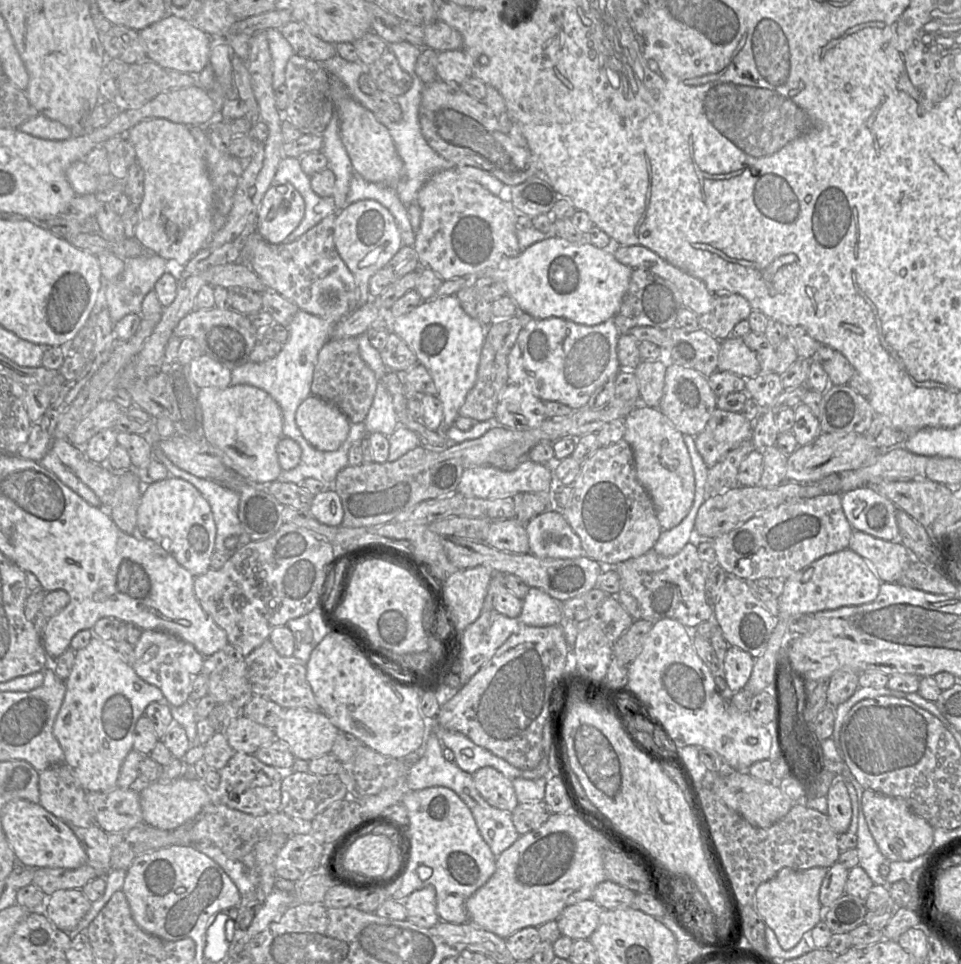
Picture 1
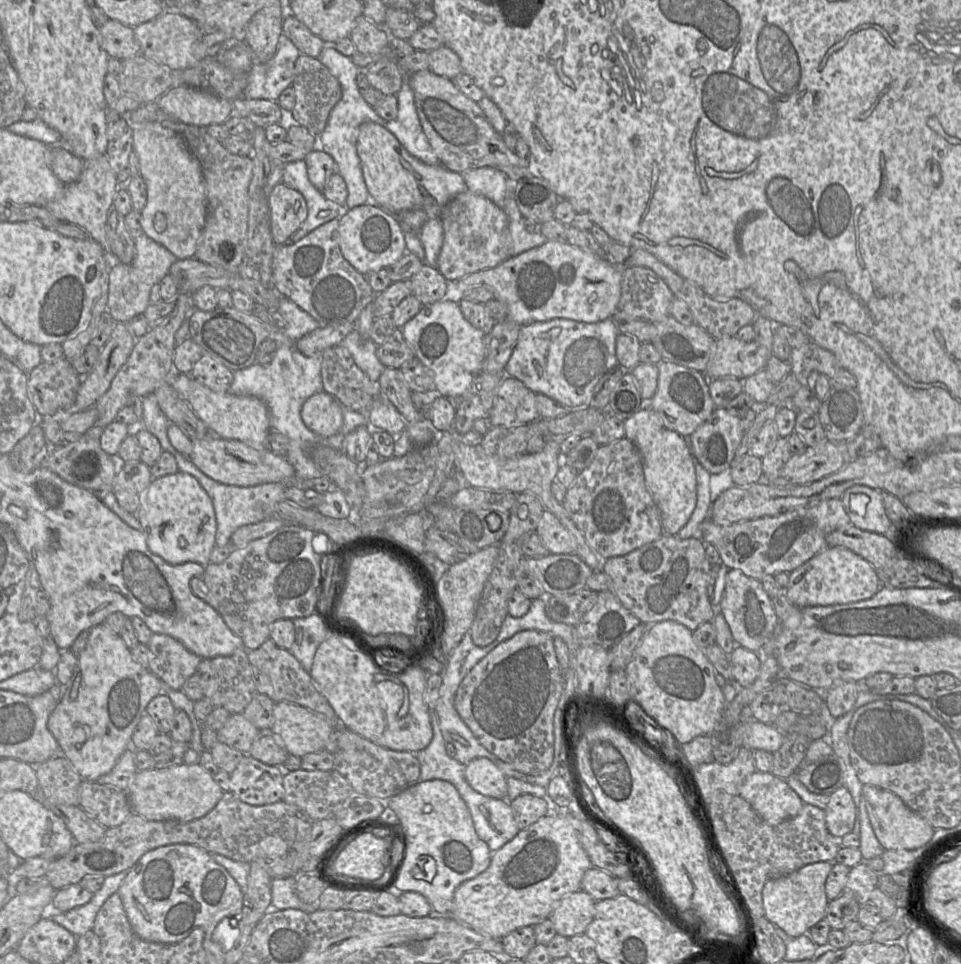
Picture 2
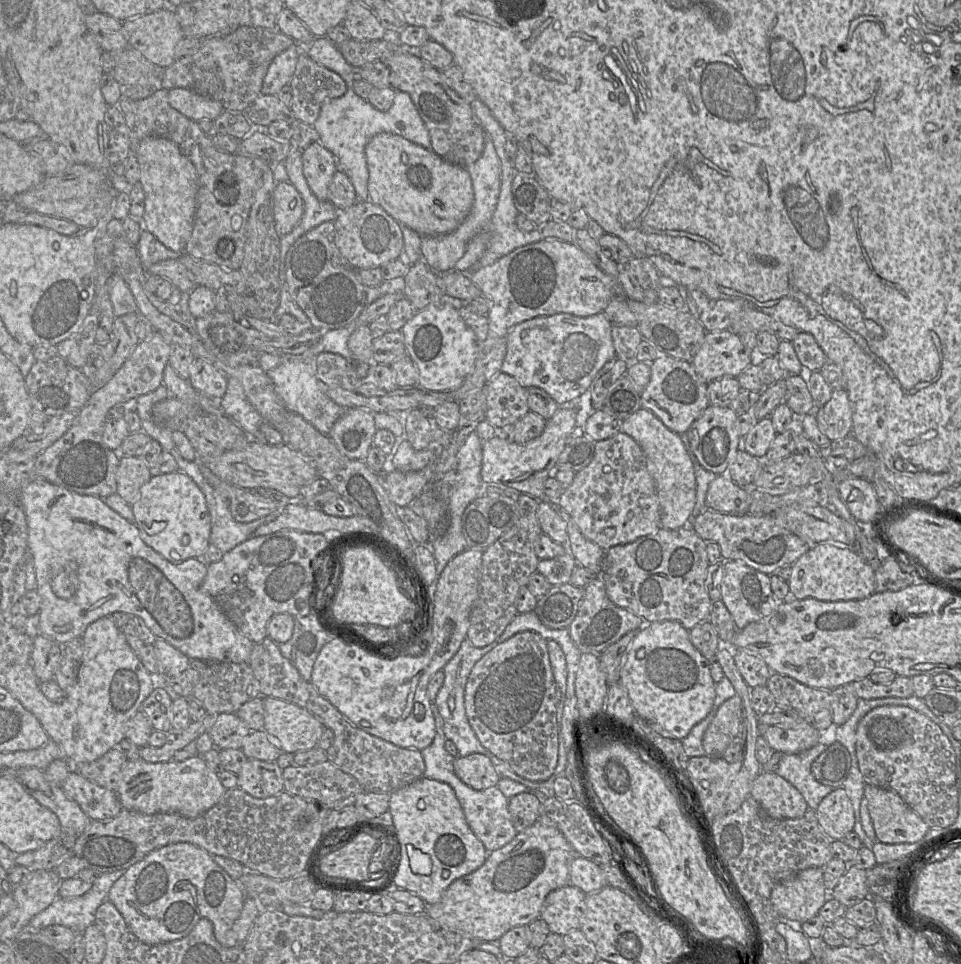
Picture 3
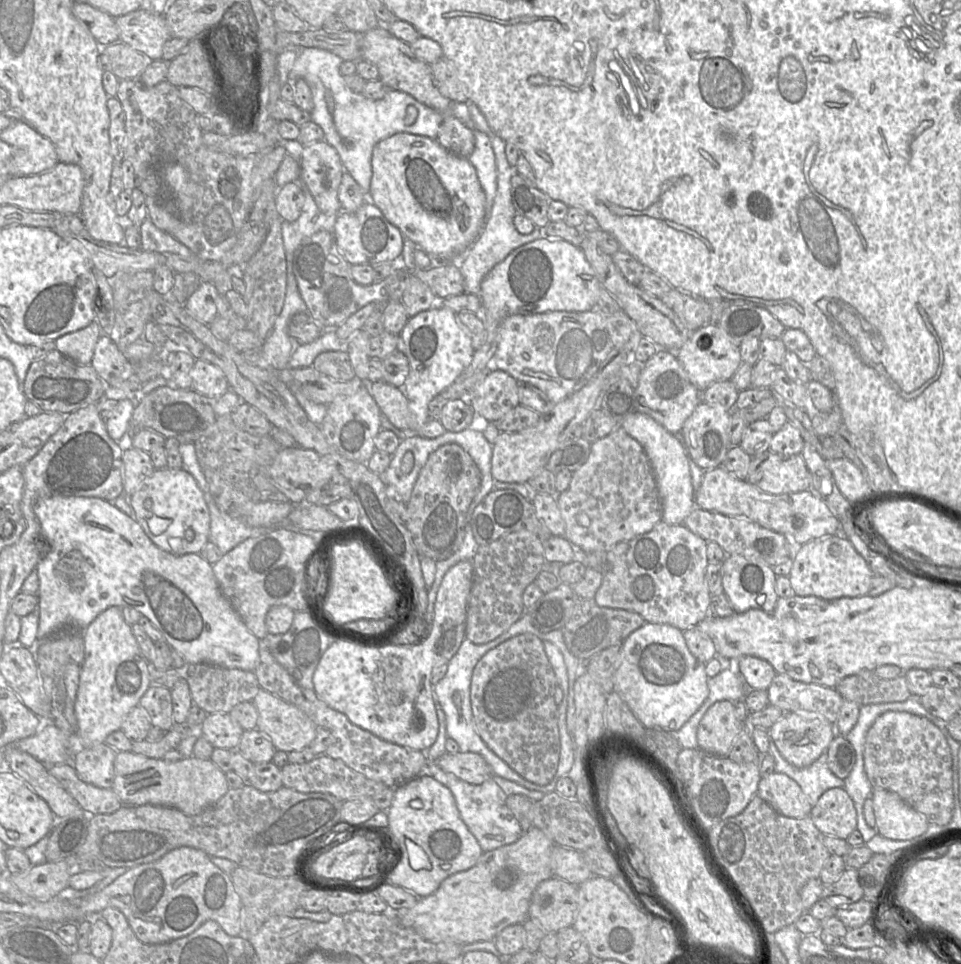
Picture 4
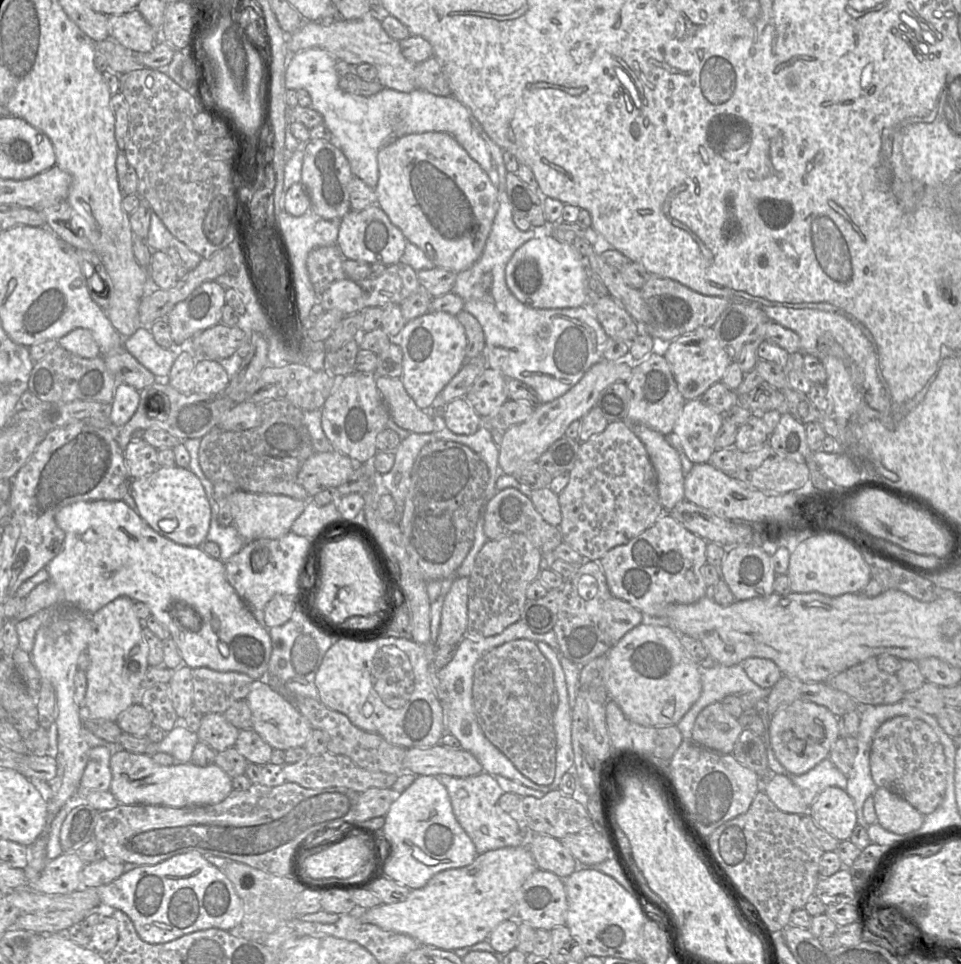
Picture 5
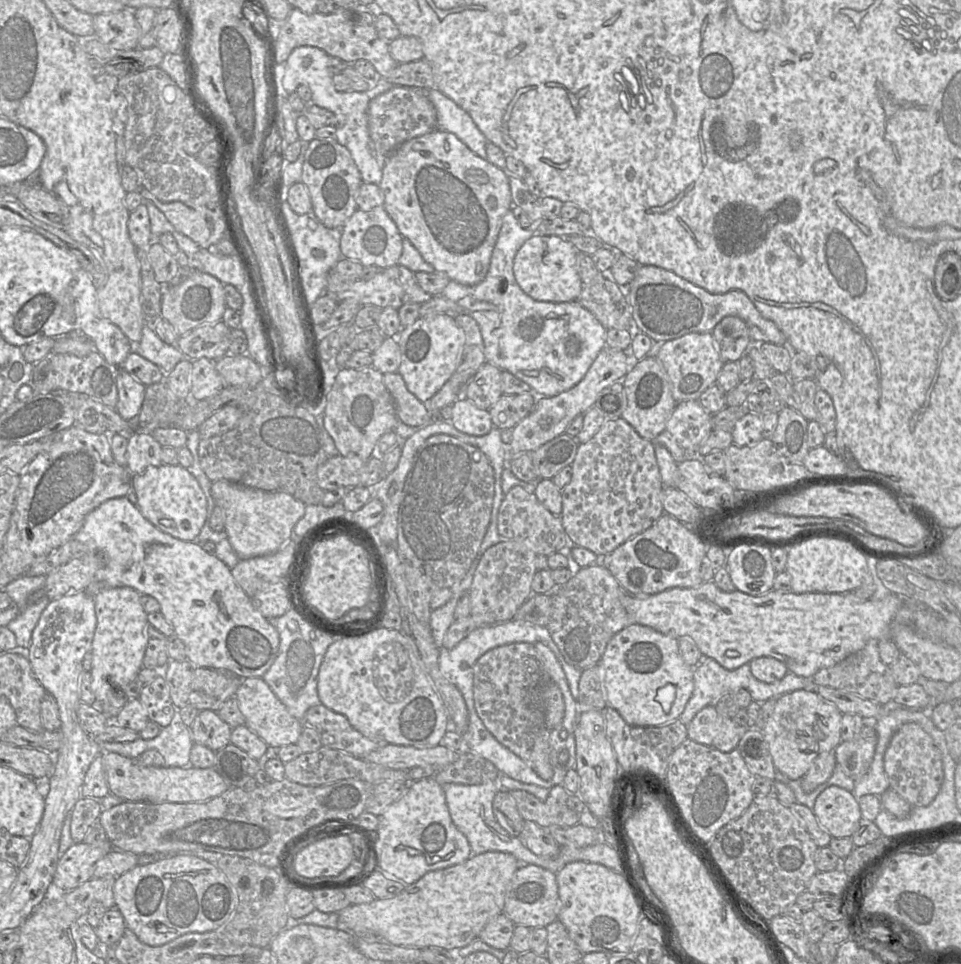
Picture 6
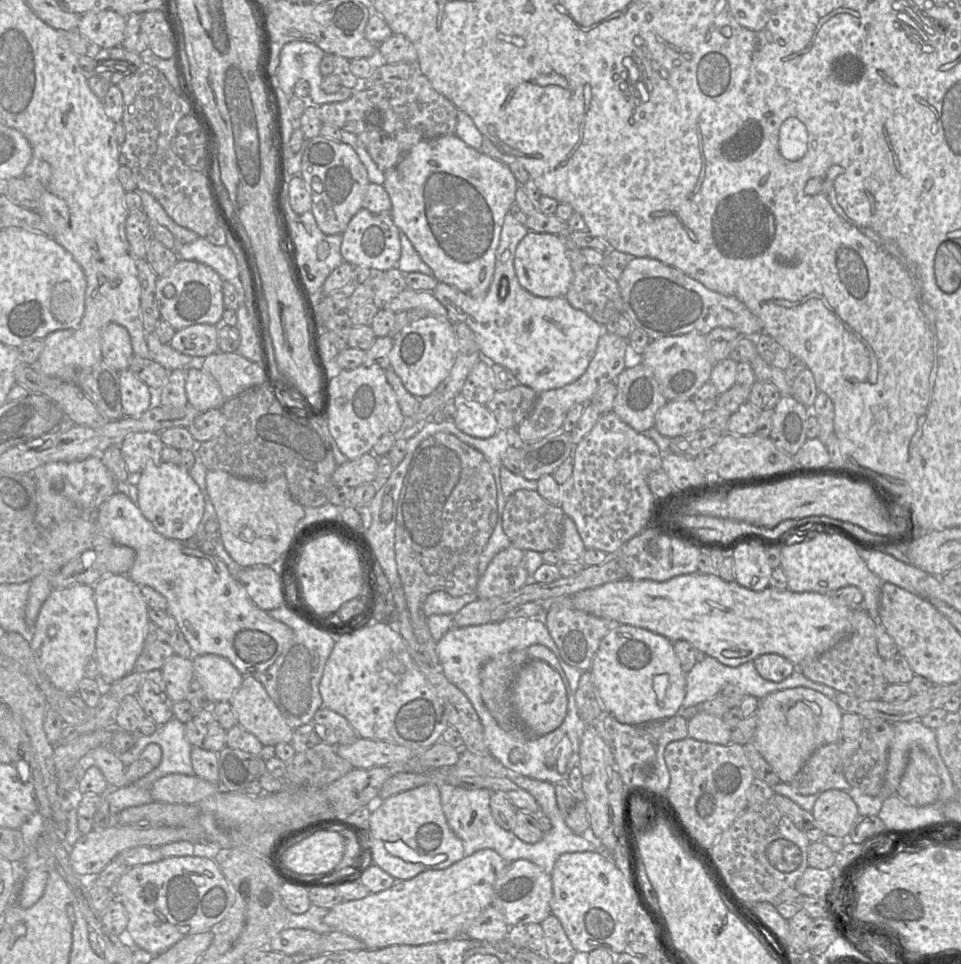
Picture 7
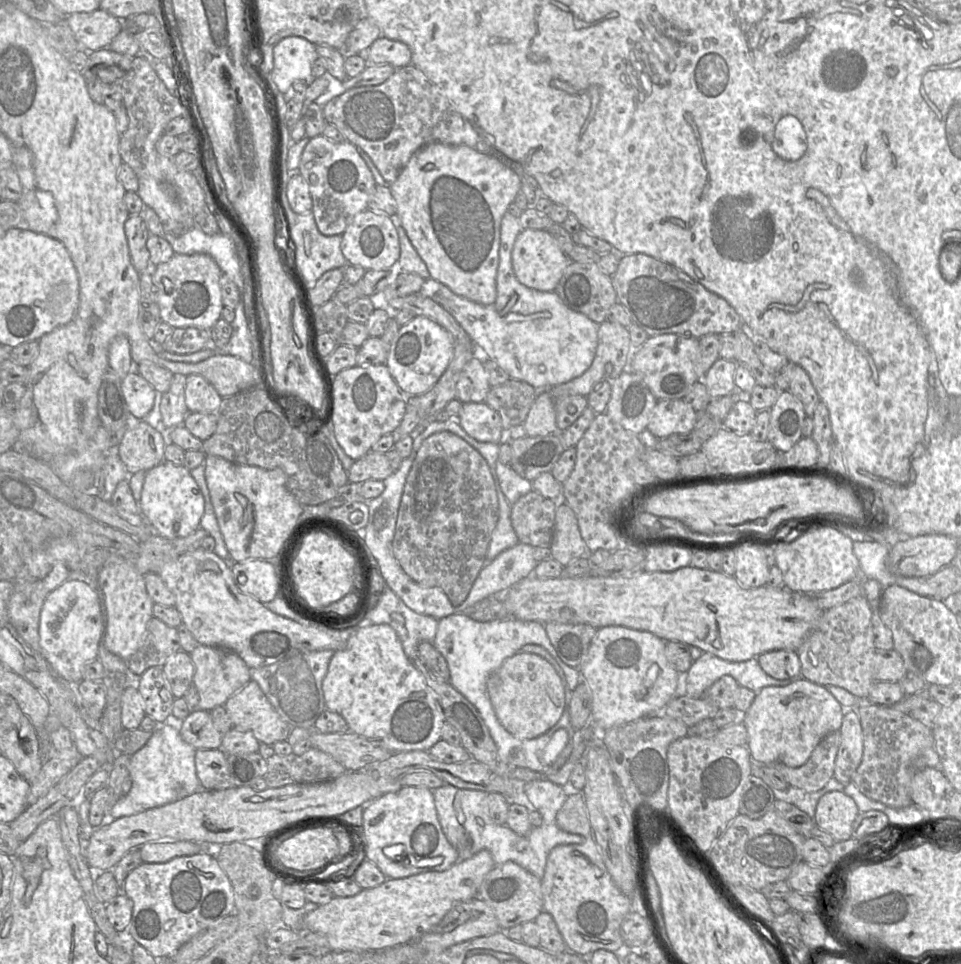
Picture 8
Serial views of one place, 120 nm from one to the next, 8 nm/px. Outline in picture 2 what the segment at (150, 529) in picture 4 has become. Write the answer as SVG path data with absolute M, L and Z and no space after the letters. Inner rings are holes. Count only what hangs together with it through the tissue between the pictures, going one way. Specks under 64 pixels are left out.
M176 472L152 478L141 498L136 512L148 549L170 564L197 562L203 566L210 563L210 554L215 547L216 519L212 501L198 480L186 472Z

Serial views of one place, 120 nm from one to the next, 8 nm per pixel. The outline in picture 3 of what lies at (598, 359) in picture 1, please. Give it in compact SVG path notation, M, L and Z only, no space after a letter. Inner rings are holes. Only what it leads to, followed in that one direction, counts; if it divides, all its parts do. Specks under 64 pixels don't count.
M604 312L588 317L559 313L521 322L506 336L507 351L501 371L514 377L526 388L537 387L544 390L561 406L586 392L599 370L616 356L611 334L612 326Z

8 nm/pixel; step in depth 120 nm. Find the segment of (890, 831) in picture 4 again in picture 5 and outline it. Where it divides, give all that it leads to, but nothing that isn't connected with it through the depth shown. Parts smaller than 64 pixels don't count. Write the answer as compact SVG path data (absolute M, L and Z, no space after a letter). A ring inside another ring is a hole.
M878 787L872 797L877 823L886 831L904 835L922 826L925 816L898 795Z

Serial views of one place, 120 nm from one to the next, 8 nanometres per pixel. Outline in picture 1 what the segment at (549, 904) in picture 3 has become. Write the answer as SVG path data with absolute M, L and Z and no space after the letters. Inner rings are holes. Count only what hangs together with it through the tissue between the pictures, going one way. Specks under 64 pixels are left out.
M592 899L583 900L566 907L558 917L561 935L570 939L589 939L598 926L604 909Z

